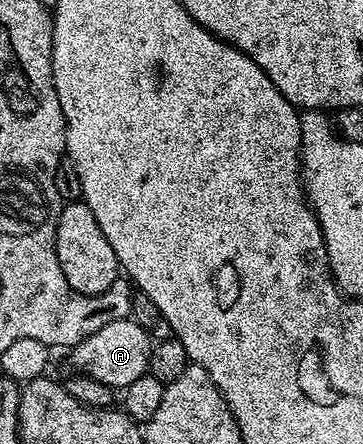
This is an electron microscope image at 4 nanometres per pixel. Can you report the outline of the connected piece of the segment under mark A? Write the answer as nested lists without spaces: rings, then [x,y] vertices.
[[[134,319],[108,323],[108,327],[100,327],[96,335],[84,339],[79,345],[73,346],[69,350],[70,361],[75,365],[77,372],[84,377],[100,379],[100,383],[109,385],[115,391],[125,391],[129,385],[136,383],[136,379],[144,376],[150,368],[150,347],[152,337],[146,334],[146,329],[142,325],[137,325]]]

